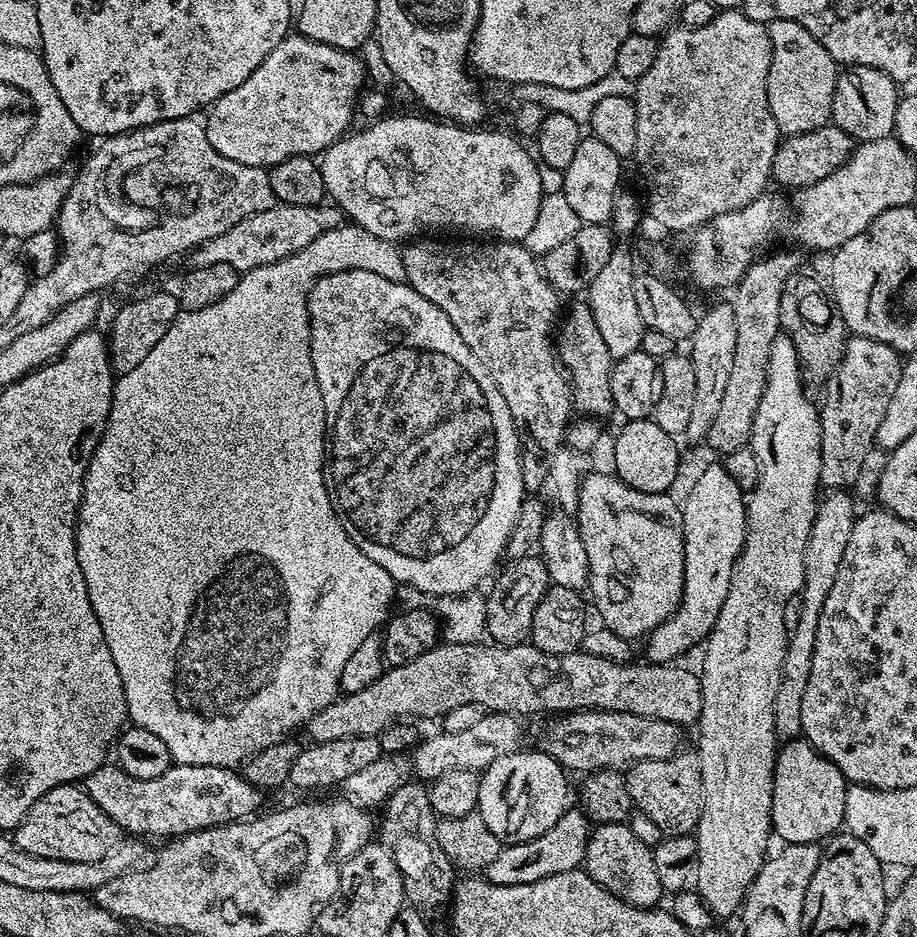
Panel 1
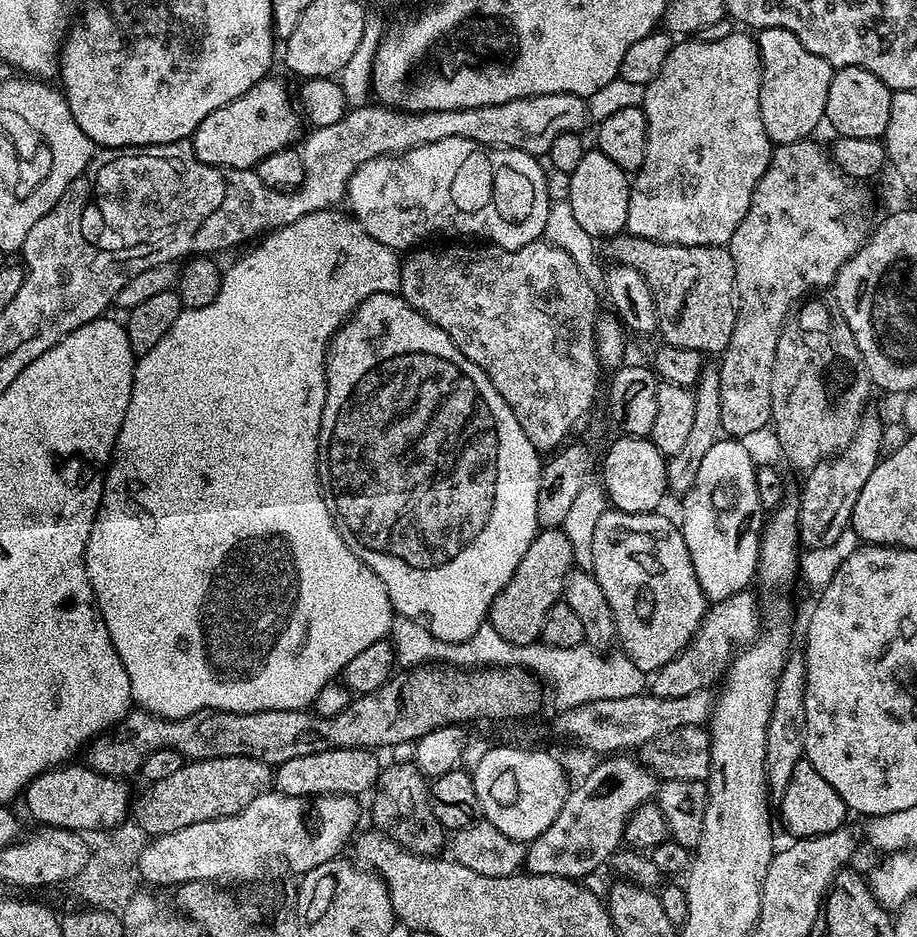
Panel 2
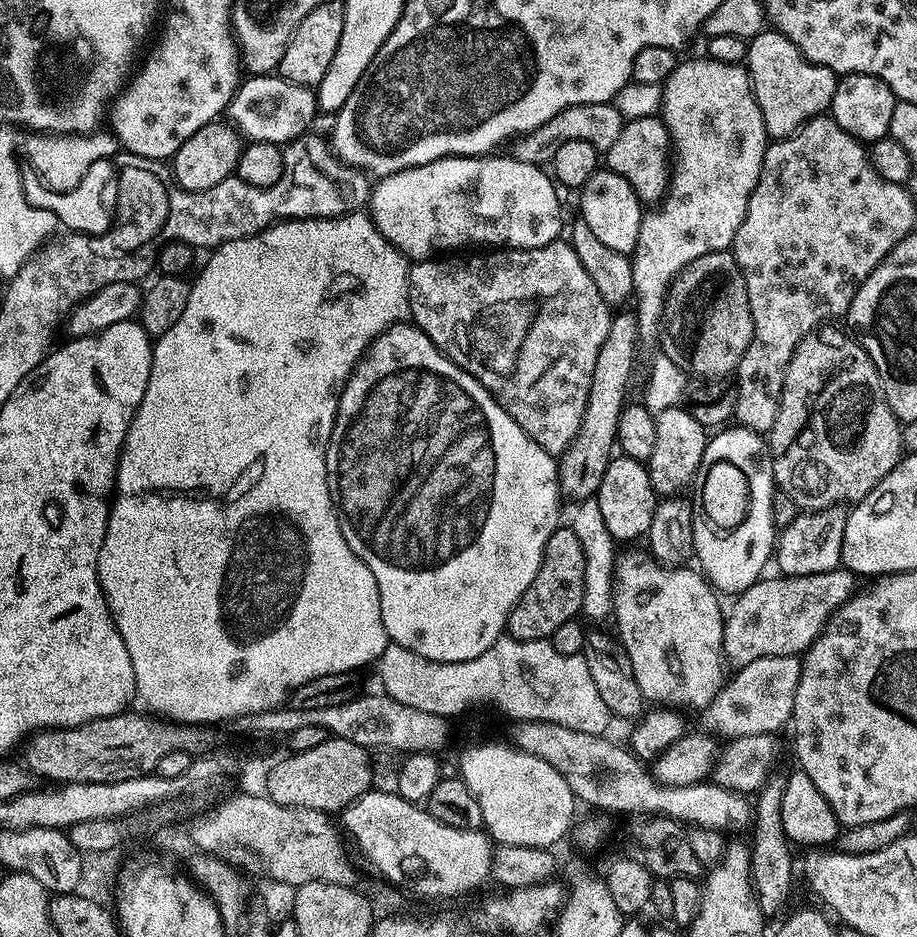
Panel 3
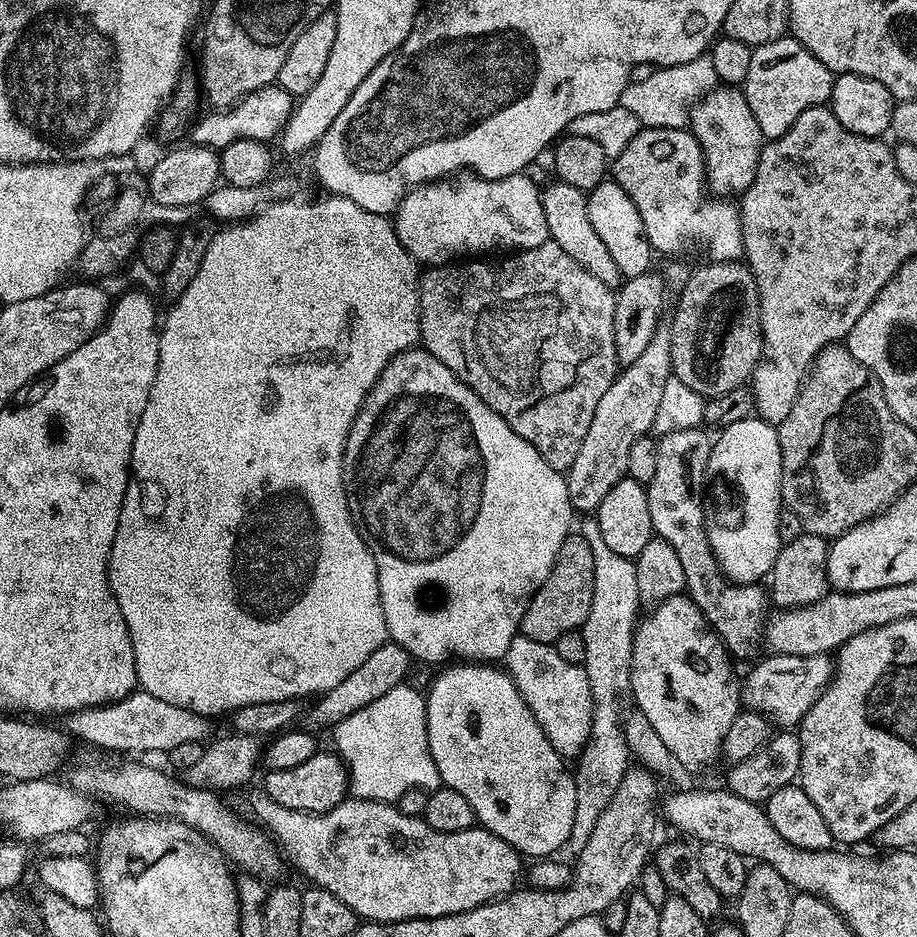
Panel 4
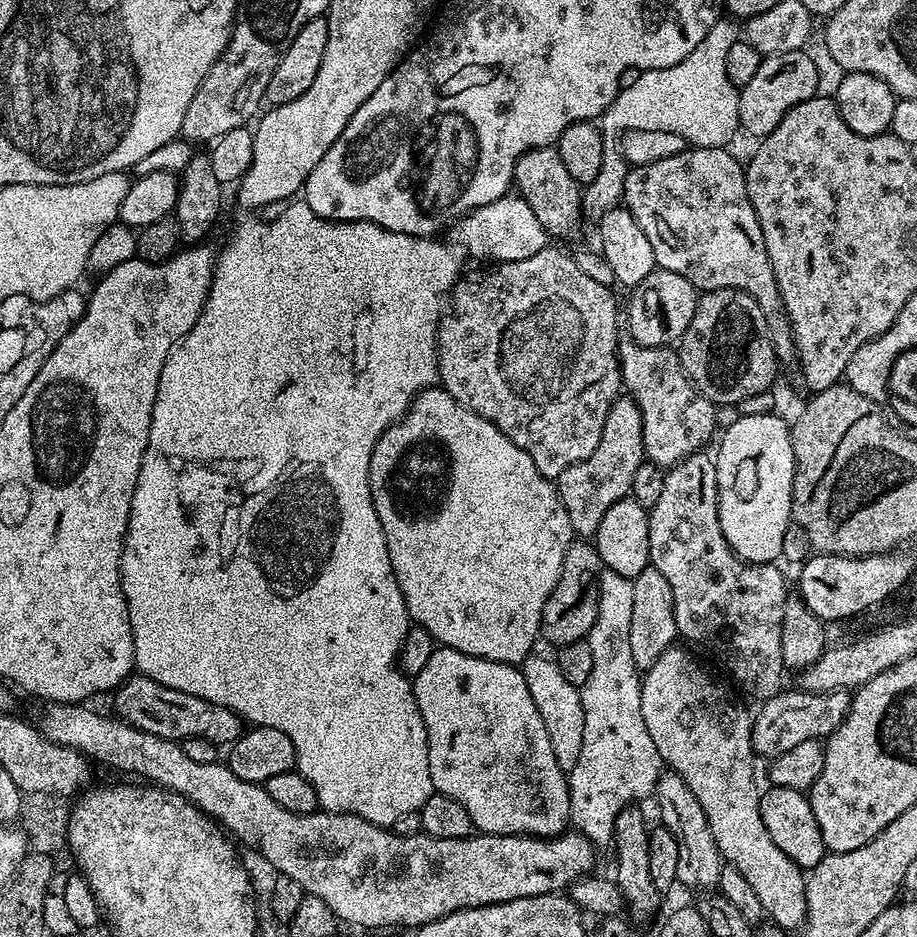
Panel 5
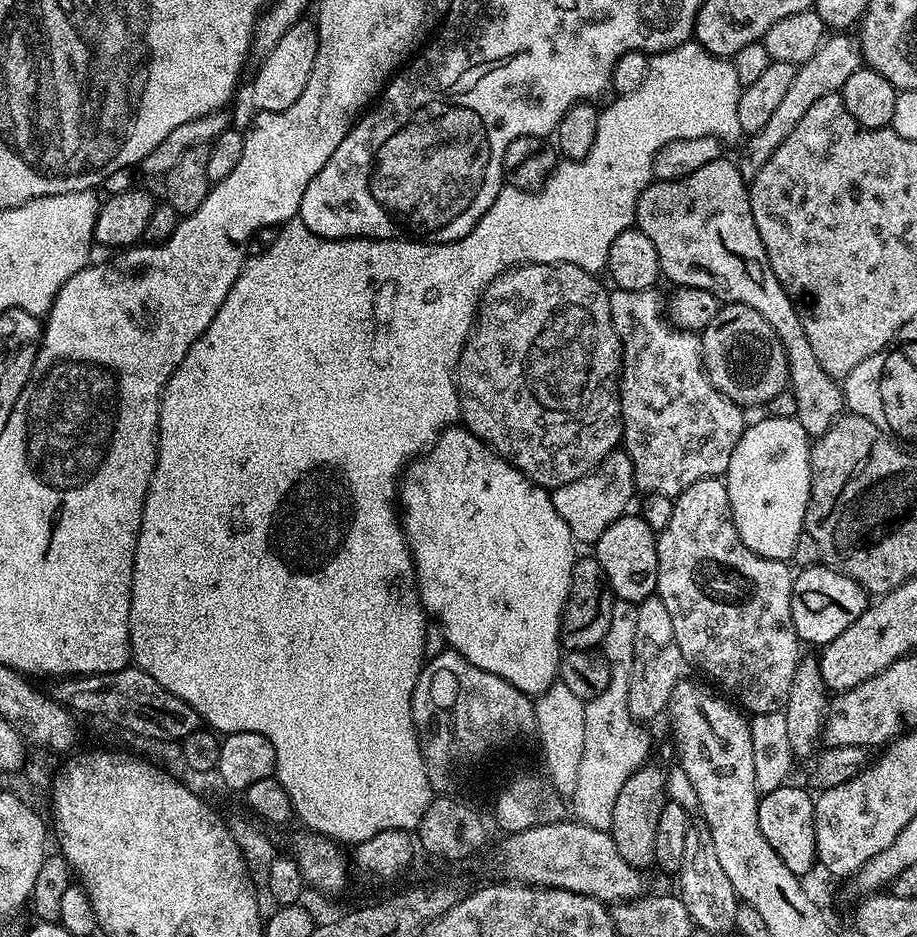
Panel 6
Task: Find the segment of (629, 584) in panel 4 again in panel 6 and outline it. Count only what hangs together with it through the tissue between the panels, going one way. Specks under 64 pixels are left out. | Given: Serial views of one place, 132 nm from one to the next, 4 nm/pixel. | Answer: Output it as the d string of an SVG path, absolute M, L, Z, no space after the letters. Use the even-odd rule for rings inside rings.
M616 600L610 614L610 630L602 651L606 662L610 662L610 686L602 690L598 698L587 701L584 706L584 742L582 761L578 768L577 785L570 797L573 817L581 824L594 829L609 831L612 827L614 802L626 784L630 774L644 766L649 759L650 744L641 725L632 719L628 709L628 679L634 666L634 633L638 622L635 604ZM648 756L648 757L647 757Z

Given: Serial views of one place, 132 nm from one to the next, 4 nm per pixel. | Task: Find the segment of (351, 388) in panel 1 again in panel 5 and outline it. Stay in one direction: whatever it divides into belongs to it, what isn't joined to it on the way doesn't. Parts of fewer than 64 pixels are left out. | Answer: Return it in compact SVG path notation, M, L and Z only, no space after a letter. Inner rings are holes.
M433 386L417 392L407 412L376 439L370 458L368 485L372 491L374 510L382 522L390 562L398 586L404 595L409 621L427 630L437 645L453 648L468 656L497 660L500 664L513 666L527 660L533 651L532 643L540 636L540 619L544 603L546 598L550 598L558 582L562 570L562 558L574 539L572 523L566 514L566 506L562 502L557 485L549 477L541 474L538 466L534 466L530 454L514 446L514 442L510 442L510 438L506 438L502 430L486 422L486 418L482 418L477 412L472 412L464 404L459 404L449 392L444 391L443 387Z

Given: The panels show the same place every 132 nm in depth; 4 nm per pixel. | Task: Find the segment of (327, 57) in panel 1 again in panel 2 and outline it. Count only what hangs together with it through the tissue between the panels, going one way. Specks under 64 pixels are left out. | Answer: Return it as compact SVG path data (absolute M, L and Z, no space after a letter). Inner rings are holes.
M272 79L259 80L250 86L250 90L246 90L246 94L202 118L198 130L190 137L199 160L215 168L255 169L262 158L295 145L301 139L301 113L293 97L292 100L288 97L287 86L280 80Z

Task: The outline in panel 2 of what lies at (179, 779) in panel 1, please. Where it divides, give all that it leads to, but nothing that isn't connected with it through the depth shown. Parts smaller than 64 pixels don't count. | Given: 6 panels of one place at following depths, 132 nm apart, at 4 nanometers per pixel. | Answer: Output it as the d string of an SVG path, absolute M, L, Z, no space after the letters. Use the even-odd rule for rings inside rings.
M87 766L72 767L49 768L35 776L24 789L22 801L37 825L86 833L117 828L129 819L130 800L128 804L128 788L124 785L127 783L123 779L95 772Z

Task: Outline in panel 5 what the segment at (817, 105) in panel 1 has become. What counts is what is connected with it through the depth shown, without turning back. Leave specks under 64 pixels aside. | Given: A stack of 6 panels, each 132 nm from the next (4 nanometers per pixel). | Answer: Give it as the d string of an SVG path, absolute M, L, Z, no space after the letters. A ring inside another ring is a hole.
M790 50L789 52L774 52L761 59L754 78L739 89L740 94L740 128L748 131L755 138L769 136L776 129L778 122L798 102L806 102L817 95L820 84L820 72L816 64L807 56L807 51Z

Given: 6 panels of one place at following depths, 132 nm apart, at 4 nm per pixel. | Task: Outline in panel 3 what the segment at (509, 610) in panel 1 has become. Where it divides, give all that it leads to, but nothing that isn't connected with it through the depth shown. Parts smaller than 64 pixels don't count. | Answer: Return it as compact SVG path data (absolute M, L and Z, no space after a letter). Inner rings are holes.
M558 526L554 534L550 534L550 542L546 542L546 550L542 558L542 566L538 566L538 574L534 574L534 582L522 594L511 614L508 616L507 635L515 640L548 640L562 626L562 622L577 619L582 612L582 594L586 590L586 554L582 554L582 542L578 542L578 534L570 526Z

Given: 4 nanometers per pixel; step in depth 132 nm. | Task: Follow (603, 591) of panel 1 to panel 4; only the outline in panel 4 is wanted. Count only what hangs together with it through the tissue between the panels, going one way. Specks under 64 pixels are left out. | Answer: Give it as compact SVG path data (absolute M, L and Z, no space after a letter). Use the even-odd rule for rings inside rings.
M687 595L672 596L655 605L648 617L636 625L632 639L632 683L630 696L636 699L635 707L654 726L658 738L666 742L673 761L690 771L696 772L707 764L719 761L722 745L730 722L742 711L742 700L738 695L738 680L732 677L733 657L720 643L715 630L708 625L708 619L698 610L698 606Z

